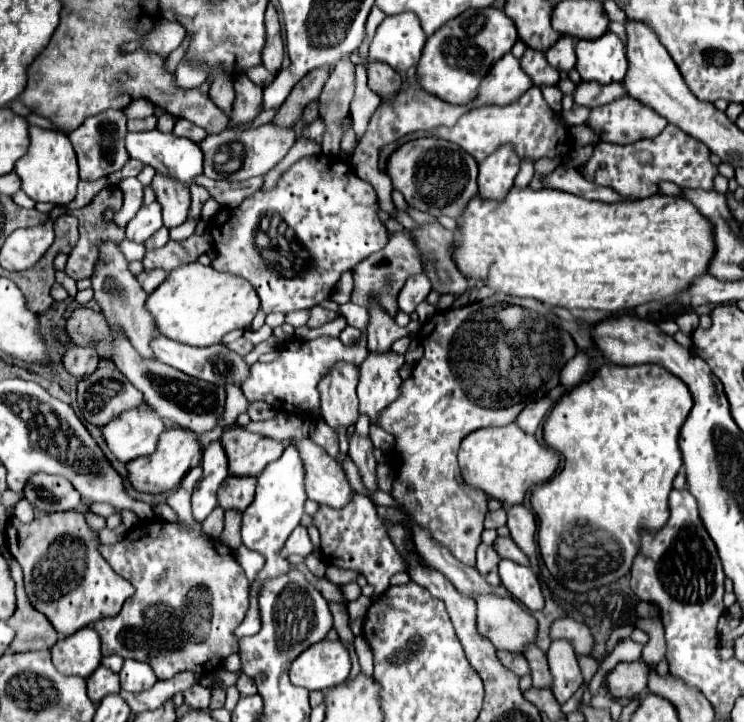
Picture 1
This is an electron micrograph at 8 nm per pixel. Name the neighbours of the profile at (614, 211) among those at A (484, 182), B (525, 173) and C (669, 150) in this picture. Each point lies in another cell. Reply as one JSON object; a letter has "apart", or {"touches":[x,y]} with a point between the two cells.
{"A":{"touches":[496,199]},"B":{"touches":[521,187]},"C":{"touches":[641,199]}}

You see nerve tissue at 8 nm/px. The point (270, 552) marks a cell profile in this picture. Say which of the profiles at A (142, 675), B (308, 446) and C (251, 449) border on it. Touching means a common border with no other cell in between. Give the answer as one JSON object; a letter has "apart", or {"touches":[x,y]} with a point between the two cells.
{"A":"apart","B":{"touches":[304,467]},"C":{"touches":[272,461]}}

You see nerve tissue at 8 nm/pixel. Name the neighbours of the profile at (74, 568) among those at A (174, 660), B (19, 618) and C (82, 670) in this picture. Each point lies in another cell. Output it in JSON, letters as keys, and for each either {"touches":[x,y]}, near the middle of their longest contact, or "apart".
{"A":{"touches":[121,577]},"B":{"touches":[29,597]},"C":{"touches":[76,631]}}

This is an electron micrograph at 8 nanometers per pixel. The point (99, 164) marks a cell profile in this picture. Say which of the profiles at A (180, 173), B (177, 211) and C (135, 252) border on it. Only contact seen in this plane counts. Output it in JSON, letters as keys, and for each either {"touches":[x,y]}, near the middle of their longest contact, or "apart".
{"A":{"touches":[125,146]},"B":"apart","C":"apart"}

